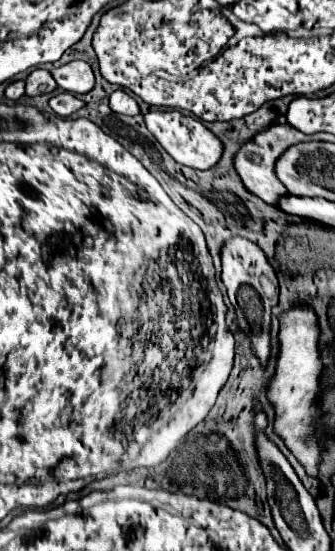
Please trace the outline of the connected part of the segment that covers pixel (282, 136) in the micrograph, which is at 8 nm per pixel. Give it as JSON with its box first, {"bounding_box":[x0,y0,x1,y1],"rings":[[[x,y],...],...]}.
{"bounding_box":[235,125,311,205],"rings":[[[271,125],[267,131],[255,135],[249,143],[245,143],[239,153],[235,155],[235,169],[239,171],[245,187],[249,193],[261,197],[265,203],[269,205],[279,205],[281,195],[289,195],[287,189],[283,189],[283,183],[279,183],[279,177],[275,175],[275,159],[279,159],[279,155],[283,155],[283,151],[287,151],[287,147],[293,147],[295,143],[303,143],[311,139],[309,135],[301,135],[297,129],[293,129],[291,125]]]}

